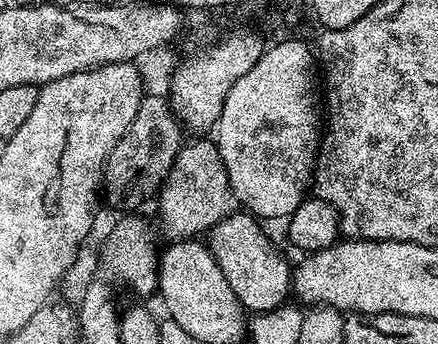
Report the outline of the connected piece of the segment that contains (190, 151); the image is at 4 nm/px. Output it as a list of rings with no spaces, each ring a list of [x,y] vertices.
[[[199,139],[193,143],[188,142],[180,149],[174,159],[160,190],[157,194],[157,211],[161,229],[168,240],[188,240],[208,232],[221,219],[231,217],[240,212],[241,206],[233,194],[232,185],[229,183],[228,172],[225,170],[224,161],[221,159],[219,146],[214,140]]]

